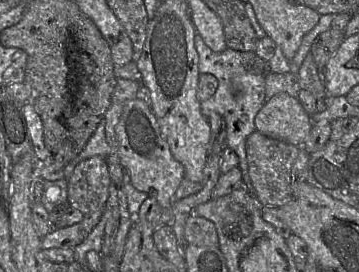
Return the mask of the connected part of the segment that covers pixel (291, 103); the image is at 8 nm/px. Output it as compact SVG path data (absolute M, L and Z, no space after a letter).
M285 92L267 99L255 117L256 130L265 136L302 147L313 122L298 98Z

